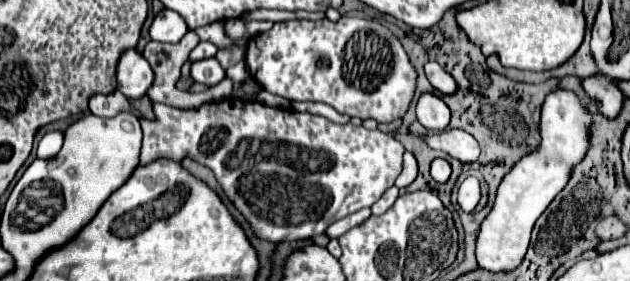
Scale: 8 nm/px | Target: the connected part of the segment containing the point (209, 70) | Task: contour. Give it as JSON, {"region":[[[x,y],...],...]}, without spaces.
{"region":[[[211,57],[211,59],[203,59],[203,61],[195,63],[193,77],[195,77],[195,83],[213,87],[213,85],[217,85],[219,81],[225,79],[225,71],[219,65],[219,61],[215,57]]]}

